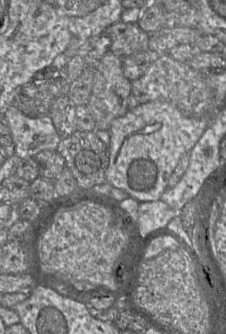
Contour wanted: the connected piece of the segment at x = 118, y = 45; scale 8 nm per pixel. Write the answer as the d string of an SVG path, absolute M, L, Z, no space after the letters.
M120 21L108 27L103 34L111 39L110 51L122 59L149 50L151 34L144 32L137 23L129 24Z

